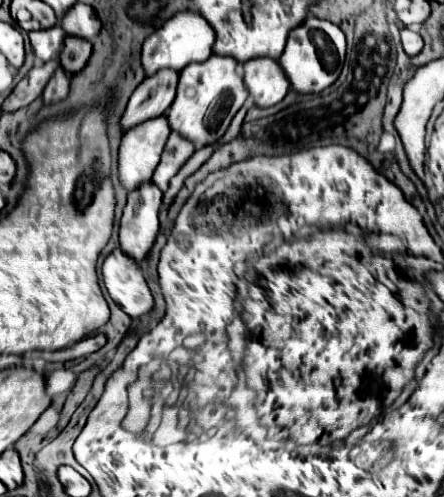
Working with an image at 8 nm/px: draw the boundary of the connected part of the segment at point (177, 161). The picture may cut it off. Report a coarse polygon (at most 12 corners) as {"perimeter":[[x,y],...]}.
{"perimeter":[[171,132],[153,182],[165,192],[195,148]]}

